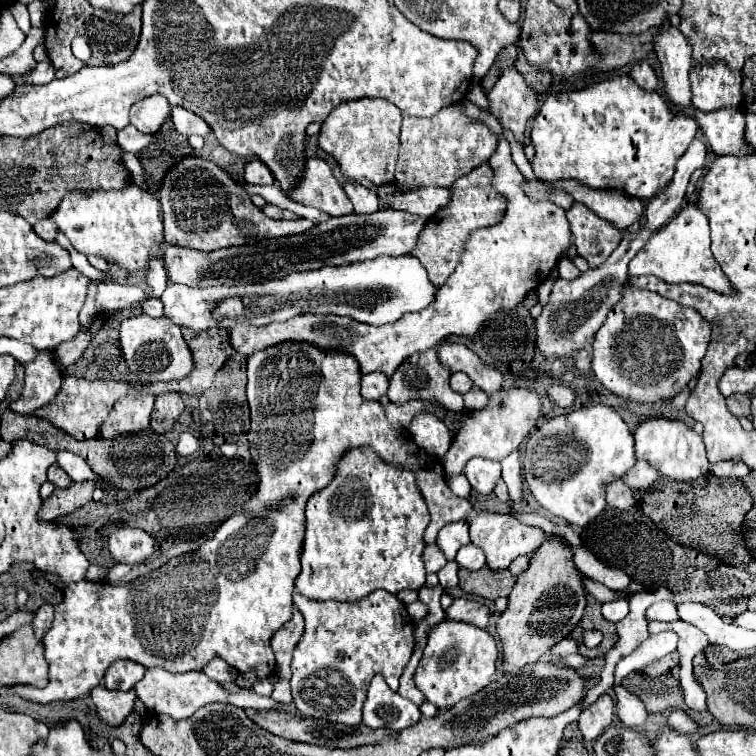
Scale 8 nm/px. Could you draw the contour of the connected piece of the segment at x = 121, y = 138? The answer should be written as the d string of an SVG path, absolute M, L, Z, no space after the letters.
M132 124L117 131L118 145L122 149L134 154L147 147L152 139L153 135L138 131Z

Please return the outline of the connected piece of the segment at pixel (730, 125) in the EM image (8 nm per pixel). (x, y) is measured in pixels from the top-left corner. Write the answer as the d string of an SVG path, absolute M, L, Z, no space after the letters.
M695 109L695 121L705 133L715 155L747 155L753 153L743 143L743 115L739 109L719 109L703 113Z

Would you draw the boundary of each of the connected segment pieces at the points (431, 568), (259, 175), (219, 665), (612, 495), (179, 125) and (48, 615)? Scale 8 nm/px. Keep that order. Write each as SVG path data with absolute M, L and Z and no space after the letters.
M429 545L423 551L423 563L425 563L427 573L437 573L447 561L445 561L443 553L437 549L437 545Z
M251 159L245 167L245 175L243 179L251 185L273 185L275 177L269 171L269 167L261 161L261 159Z
M214 658L203 668L202 672L217 683L232 681L237 674L235 670L221 658Z
M615 479L607 485L605 489L605 497L607 503L615 509L629 509L635 501L633 501L633 489L629 489L623 479Z
M183 107L171 109L171 121L175 125L175 131L185 137L191 137L191 135L205 137L211 131L211 127L207 127L207 123L203 123L203 119L199 119L199 115L195 115Z
M43 603L43 605L39 607L39 611L35 613L33 623L31 623L37 641L43 641L45 633L51 629L51 623L53 623L53 607L51 607L49 603Z

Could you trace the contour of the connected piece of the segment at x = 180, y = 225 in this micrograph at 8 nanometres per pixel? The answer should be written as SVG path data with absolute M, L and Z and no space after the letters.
M195 155L183 157L181 163L173 165L165 173L159 187L159 201L163 207L165 241L199 251L215 251L231 245L255 243L255 239L265 237L293 235L299 231L307 231L315 225L313 221L307 219L297 221L269 219L259 207L251 203L249 195L221 167Z

